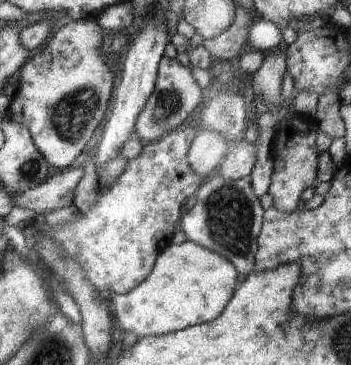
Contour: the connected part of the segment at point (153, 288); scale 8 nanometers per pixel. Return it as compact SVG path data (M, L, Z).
M185 241L179 245L171 242L161 251L151 274L139 286L127 294L116 295L109 300L111 312L115 318L115 327L122 328L125 332L133 332L140 339L148 336L160 337L193 325L211 322L225 310L227 303L232 299L237 288L237 273L237 269L230 260L212 250L191 241Z

